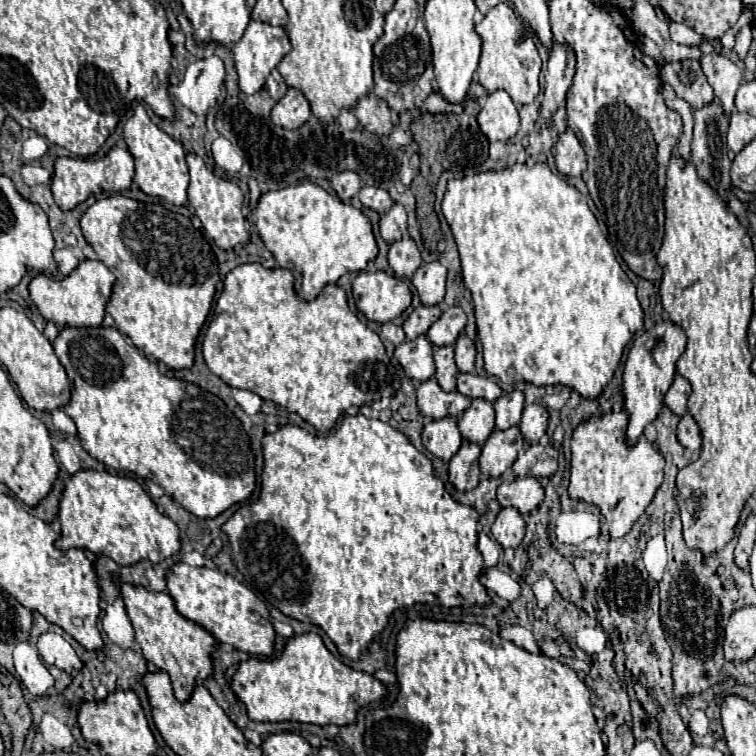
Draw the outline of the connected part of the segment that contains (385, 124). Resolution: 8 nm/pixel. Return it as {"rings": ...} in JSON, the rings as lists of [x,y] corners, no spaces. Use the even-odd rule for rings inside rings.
{"rings":[[[374,93],[360,97],[354,113],[358,121],[372,133],[388,135],[392,131],[392,111],[390,107],[386,107],[386,101],[378,99]]]}

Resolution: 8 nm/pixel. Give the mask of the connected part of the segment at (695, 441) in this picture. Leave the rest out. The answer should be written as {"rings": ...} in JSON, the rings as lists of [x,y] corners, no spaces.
{"rings":[[[684,415],[678,423],[678,441],[688,449],[688,451],[700,451],[702,447],[702,431],[698,423],[694,421],[692,415]]]}

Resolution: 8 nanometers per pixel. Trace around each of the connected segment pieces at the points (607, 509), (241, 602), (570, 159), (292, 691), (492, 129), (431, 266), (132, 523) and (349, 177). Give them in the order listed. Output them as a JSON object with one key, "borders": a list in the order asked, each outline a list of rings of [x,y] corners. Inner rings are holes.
{"borders":[[[[618,411],[618,413],[604,413],[600,417],[590,417],[580,421],[574,427],[572,435],[572,469],[570,469],[570,485],[568,485],[568,495],[572,499],[580,499],[586,503],[594,503],[602,515],[604,515],[604,535],[606,537],[622,537],[626,535],[636,519],[646,511],[650,505],[656,489],[662,485],[664,479],[664,465],[666,461],[662,459],[662,453],[658,451],[656,443],[650,443],[646,435],[640,435],[634,445],[628,445],[626,439],[626,427],[628,427],[628,413]]],[[[176,563],[168,573],[168,591],[176,603],[176,609],[190,621],[206,627],[220,643],[234,645],[238,651],[248,655],[272,657],[276,631],[270,621],[270,611],[246,585],[236,581],[232,575],[208,567],[192,567]]],[[[566,129],[554,147],[554,157],[556,157],[556,167],[562,175],[582,175],[586,169],[586,153],[574,135],[574,131]]],[[[304,633],[298,637],[288,639],[284,655],[274,659],[248,659],[240,663],[238,671],[232,677],[232,691],[238,695],[238,699],[246,705],[248,717],[252,721],[300,721],[300,723],[312,723],[312,725],[352,725],[356,723],[356,715],[364,705],[386,701],[388,689],[372,675],[354,671],[352,667],[344,665],[340,659],[336,659],[326,645],[322,643],[320,635],[316,633]]],[[[494,91],[488,95],[484,107],[478,113],[478,123],[488,141],[508,141],[520,127],[520,117],[514,101],[506,91]]],[[[440,261],[422,263],[412,277],[414,287],[418,289],[422,305],[438,305],[444,299],[444,283],[446,283],[446,267]]],[[[94,469],[78,471],[66,483],[58,519],[62,523],[62,535],[54,545],[60,551],[78,547],[94,555],[106,555],[124,567],[144,559],[158,565],[180,553],[180,531],[176,523],[156,509],[144,487],[132,477]]],[[[338,171],[330,179],[330,183],[332,183],[334,191],[338,193],[338,197],[344,203],[348,203],[360,191],[360,187],[362,187],[362,181],[360,181],[360,177],[358,177],[356,171]]]]}

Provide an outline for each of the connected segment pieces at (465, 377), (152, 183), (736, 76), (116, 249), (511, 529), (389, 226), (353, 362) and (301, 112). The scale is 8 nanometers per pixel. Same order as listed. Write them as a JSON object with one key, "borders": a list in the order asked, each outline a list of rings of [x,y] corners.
{"borders":[[[[458,373],[458,391],[468,395],[470,399],[482,397],[490,403],[502,395],[502,389],[492,379],[482,375],[472,375],[472,373]]],[[[136,105],[134,117],[130,117],[124,125],[124,141],[128,145],[128,151],[132,153],[136,161],[136,185],[146,193],[154,197],[162,197],[164,201],[182,207],[188,203],[186,187],[188,187],[188,167],[186,167],[186,153],[178,141],[168,137],[164,131],[160,131],[150,117],[146,115],[146,109],[142,105]]],[[[710,53],[700,63],[720,105],[724,107],[726,115],[730,115],[734,109],[734,95],[742,83],[742,67],[722,53]]],[[[112,195],[112,197],[98,199],[98,201],[84,213],[80,225],[82,225],[82,233],[84,233],[86,241],[92,245],[92,249],[94,249],[96,255],[98,255],[98,259],[100,259],[100,261],[116,275],[116,279],[118,279],[118,283],[114,285],[114,291],[112,291],[112,299],[108,301],[108,307],[106,307],[106,311],[108,311],[108,313],[112,315],[112,319],[116,321],[118,331],[120,331],[122,335],[130,337],[132,343],[134,343],[144,355],[152,355],[156,361],[166,363],[170,369],[176,369],[176,371],[180,371],[180,369],[190,369],[190,367],[194,365],[194,351],[196,351],[198,333],[200,333],[202,325],[204,325],[206,319],[208,319],[208,313],[210,313],[210,309],[212,309],[212,299],[214,299],[214,293],[216,293],[216,285],[218,285],[218,281],[220,281],[218,261],[216,261],[214,253],[210,251],[212,247],[210,247],[208,241],[204,239],[202,231],[194,229],[190,217],[186,217],[186,215],[182,215],[182,213],[176,213],[176,211],[172,211],[172,209],[160,205],[160,203],[148,203],[148,205],[144,205],[144,203],[138,203],[138,201],[128,199],[128,197],[124,197],[124,195]]],[[[504,507],[492,525],[492,535],[504,549],[506,547],[516,549],[524,539],[524,531],[526,531],[524,517],[514,507]]],[[[394,203],[392,209],[380,217],[380,233],[382,233],[384,241],[392,243],[392,241],[404,237],[406,227],[408,227],[406,219],[408,219],[406,209],[400,203]]],[[[260,263],[240,265],[226,275],[224,291],[216,301],[214,317],[202,343],[202,353],[208,369],[226,385],[254,391],[262,399],[274,401],[290,413],[298,413],[322,433],[332,431],[348,407],[362,407],[384,397],[390,399],[400,389],[398,371],[394,371],[384,343],[378,333],[362,323],[350,309],[346,291],[340,285],[328,283],[322,293],[308,303],[296,295],[292,271],[280,267],[264,269]]],[[[290,89],[272,109],[272,121],[284,129],[298,129],[310,119],[310,115],[310,103],[298,89]]]]}

